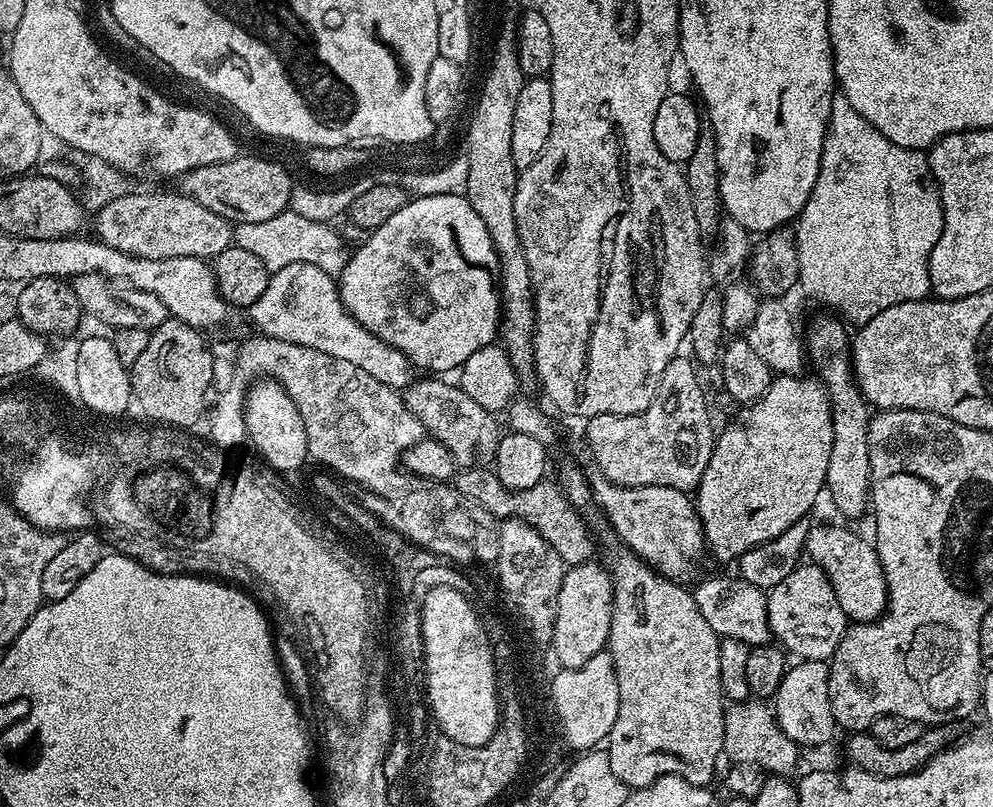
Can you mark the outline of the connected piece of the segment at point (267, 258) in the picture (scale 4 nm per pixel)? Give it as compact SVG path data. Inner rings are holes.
M250 222L237 225L233 229L233 241L239 248L257 254L269 273L282 270L295 262L309 262L331 276L337 277L345 268L349 251L341 233L329 223L316 222L316 228L264 228L264 222Z

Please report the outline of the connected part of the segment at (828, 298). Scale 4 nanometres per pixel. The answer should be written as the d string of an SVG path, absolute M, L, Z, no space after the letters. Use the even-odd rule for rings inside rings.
M842 94L833 96L828 129L822 146L822 162L818 166L818 182L814 182L814 190L810 190L810 198L806 198L806 206L801 210L794 224L796 249L798 250L798 274L800 275L799 287L801 289L804 287L806 295L813 296L814 299L821 300L822 303L829 304L832 308L837 308L837 310L832 310L839 313L845 321L853 320L853 325L856 326L864 324L870 318L874 318L874 314L882 314L882 310L890 310L890 306L898 306L898 302L922 300L932 292L928 263L943 229L944 207L940 201L940 192L936 189L936 180L932 177L932 171L928 165L927 155L923 151L903 148L890 142L890 138L886 138L882 130L870 126L870 122L866 122L866 118L862 118L862 114L858 114L854 106L850 106L846 97Z

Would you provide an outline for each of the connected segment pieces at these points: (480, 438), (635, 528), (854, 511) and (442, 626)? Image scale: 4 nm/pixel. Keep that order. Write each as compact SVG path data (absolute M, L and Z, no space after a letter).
M444 378L413 379L403 389L404 405L422 422L425 433L431 439L442 442L460 468L487 468L495 465L502 429L497 417L490 410L478 406L470 394L466 394L455 383L447 384Z
M593 471L590 476L592 499L595 507L602 508L615 534L621 543L627 545L637 557L647 561L660 575L669 580L686 582L695 572L698 562L706 554L706 541L701 518L696 512L695 501L688 492L679 492L670 486L626 486L616 485L599 471Z
M816 316L809 322L808 332L806 328L806 356L810 361L810 368L813 368L811 371L814 373L815 379L819 380L828 392L828 401L832 407L834 438L830 446L830 462L826 466L826 478L824 479L827 495L832 495L832 504L842 515L860 516L864 511L867 513L870 508L872 475L870 474L868 423L872 420L873 413L870 411L867 398L862 394L862 390L856 382L856 374L852 366L850 332L844 329L846 324L843 319L832 316Z
M439 591L428 597L428 612L421 618L424 635L425 658L424 674L426 677L426 704L431 715L436 715L440 728L447 739L462 746L482 746L500 725L500 702L495 684L495 659L492 656L493 645L484 632L481 618L473 601L460 600L457 592Z

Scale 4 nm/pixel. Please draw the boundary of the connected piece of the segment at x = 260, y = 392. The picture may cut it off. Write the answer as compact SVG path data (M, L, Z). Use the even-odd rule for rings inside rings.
M260 378L244 396L244 421L248 426L248 436L256 443L256 448L264 463L273 470L287 474L296 472L304 463L309 463L308 431L302 422L298 406L288 397L288 392L279 380Z

